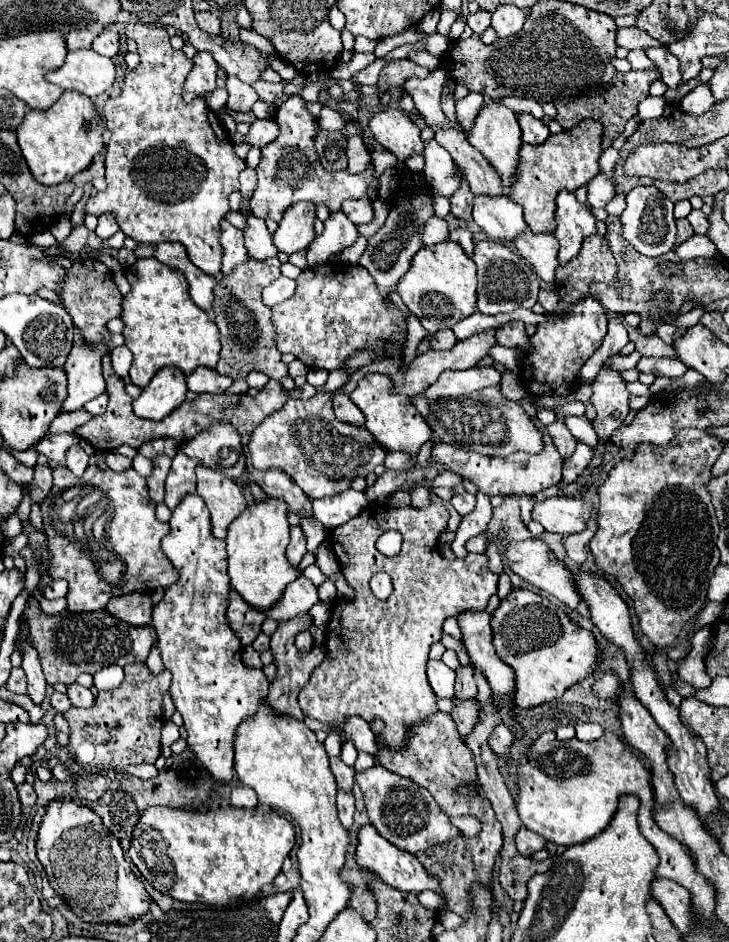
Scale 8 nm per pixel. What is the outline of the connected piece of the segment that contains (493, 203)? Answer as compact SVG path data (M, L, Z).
M475 196L473 220L495 242L513 242L527 230L523 210L507 196Z

